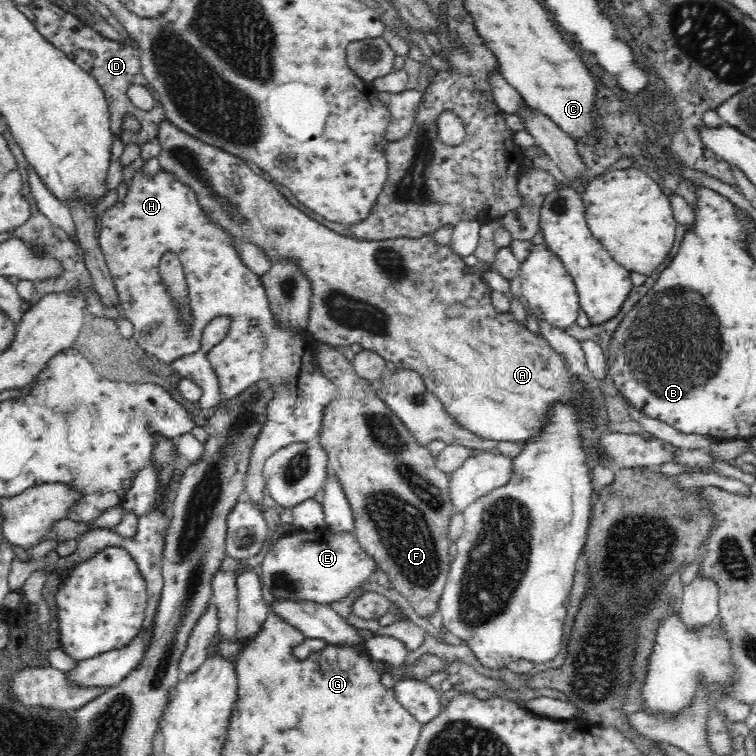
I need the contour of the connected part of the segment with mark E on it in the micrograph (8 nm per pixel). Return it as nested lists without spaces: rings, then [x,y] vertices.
[[[326,526],[314,531],[280,537],[270,546],[261,562],[261,583],[276,599],[335,603],[358,590],[377,570],[352,533],[336,535]]]

